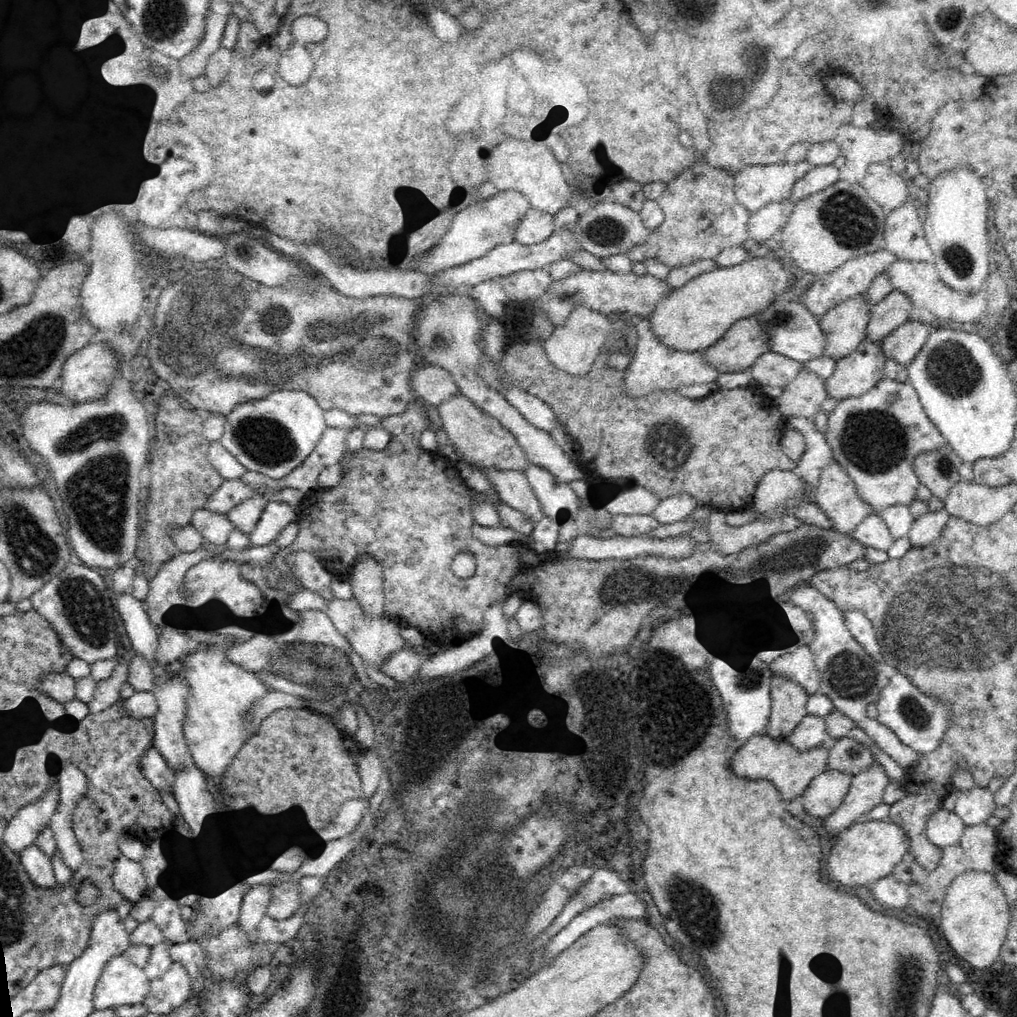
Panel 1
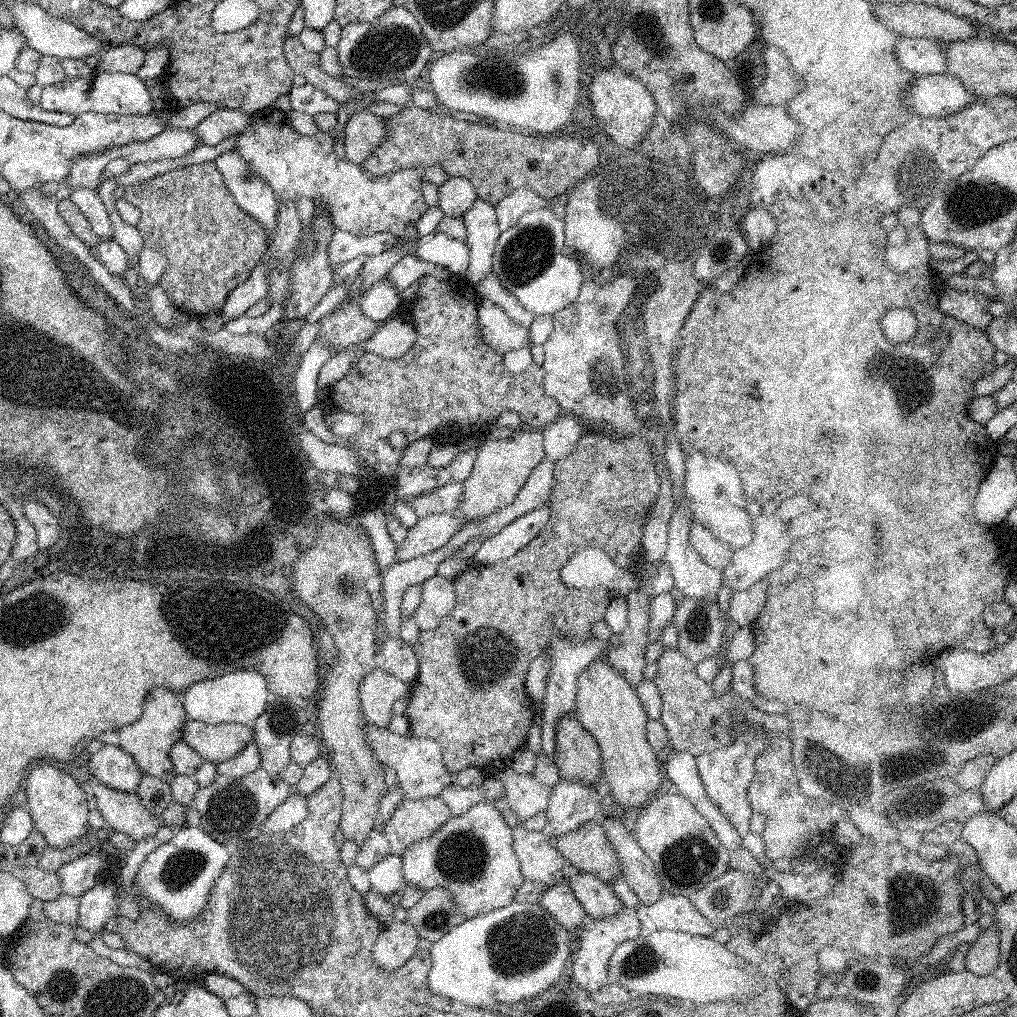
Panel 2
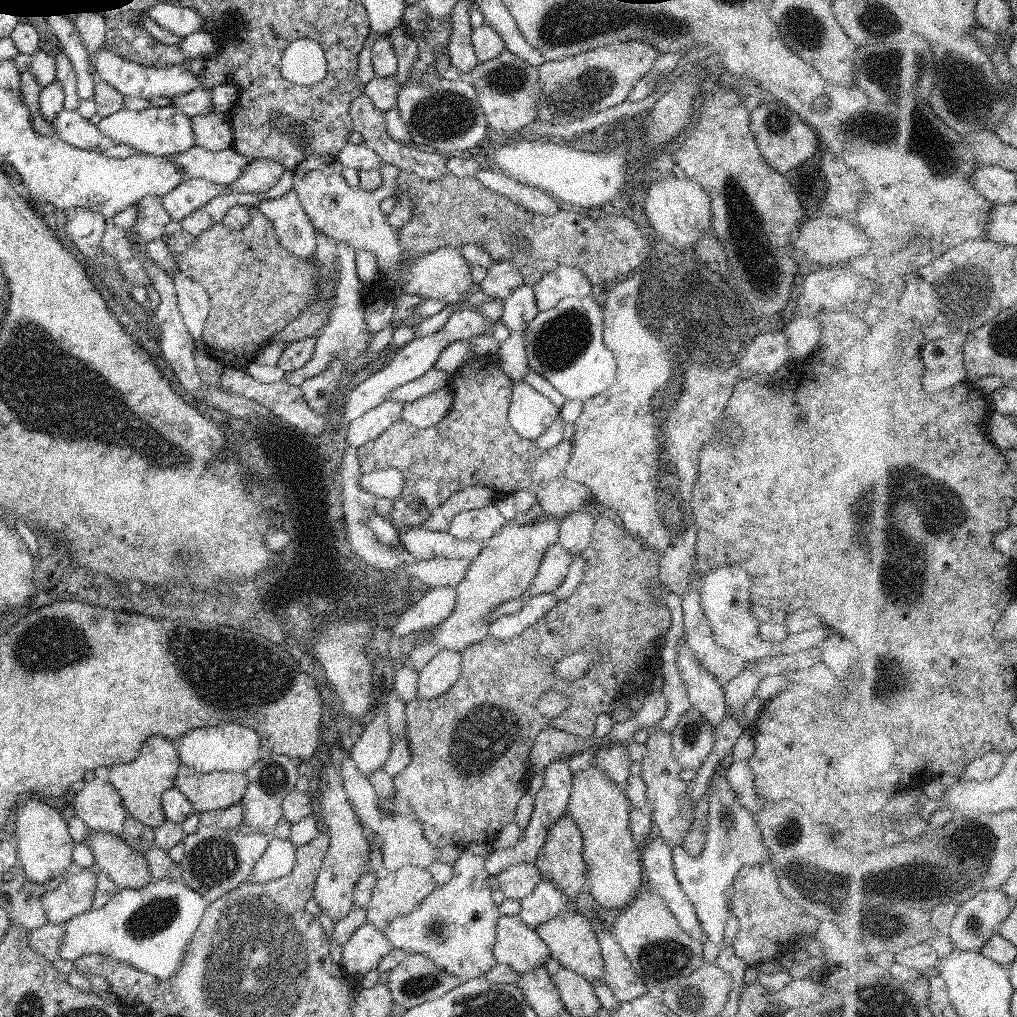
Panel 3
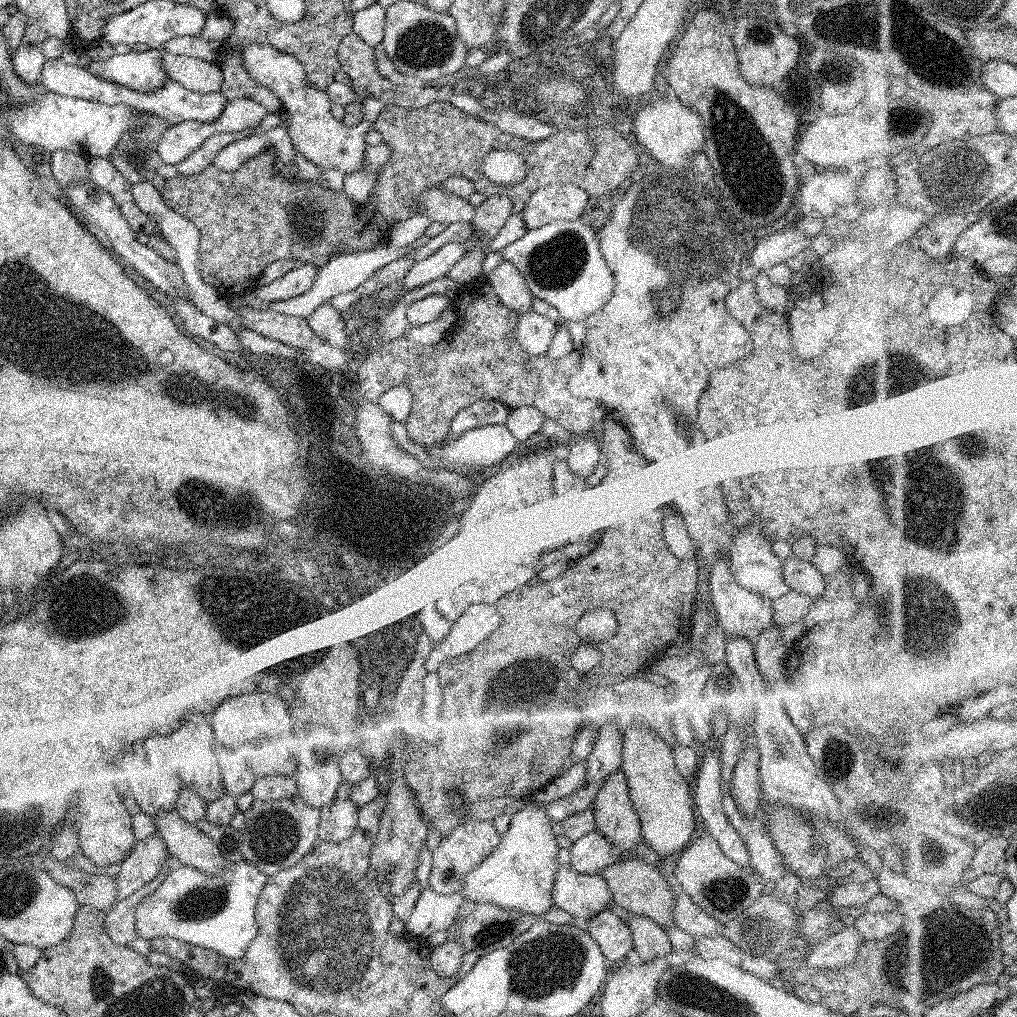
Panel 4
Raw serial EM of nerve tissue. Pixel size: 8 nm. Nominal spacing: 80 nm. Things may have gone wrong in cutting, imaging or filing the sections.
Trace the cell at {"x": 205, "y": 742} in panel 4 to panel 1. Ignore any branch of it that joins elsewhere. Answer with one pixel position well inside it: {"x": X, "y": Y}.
{"x": 791, "y": 770}

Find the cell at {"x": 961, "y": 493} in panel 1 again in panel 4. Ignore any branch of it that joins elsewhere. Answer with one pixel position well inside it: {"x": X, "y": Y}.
{"x": 446, "y": 960}

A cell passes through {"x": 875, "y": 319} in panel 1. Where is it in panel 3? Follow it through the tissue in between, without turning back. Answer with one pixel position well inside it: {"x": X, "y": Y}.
{"x": 578, "y": 996}

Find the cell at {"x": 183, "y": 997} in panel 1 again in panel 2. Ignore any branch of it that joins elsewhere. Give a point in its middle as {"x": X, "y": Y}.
{"x": 5, "y": 94}

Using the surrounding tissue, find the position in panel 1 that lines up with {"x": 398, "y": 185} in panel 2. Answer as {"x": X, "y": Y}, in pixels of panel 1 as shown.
{"x": 216, "y": 581}

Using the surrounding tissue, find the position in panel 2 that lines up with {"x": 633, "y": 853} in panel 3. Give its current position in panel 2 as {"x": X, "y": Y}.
{"x": 650, "y": 762}

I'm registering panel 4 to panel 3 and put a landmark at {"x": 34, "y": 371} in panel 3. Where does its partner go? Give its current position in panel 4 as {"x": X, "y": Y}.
{"x": 31, "y": 316}

